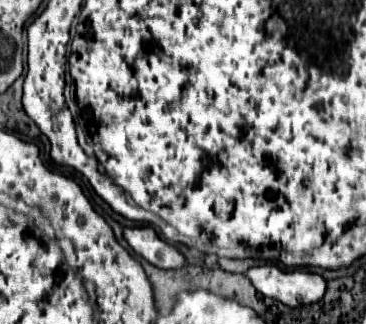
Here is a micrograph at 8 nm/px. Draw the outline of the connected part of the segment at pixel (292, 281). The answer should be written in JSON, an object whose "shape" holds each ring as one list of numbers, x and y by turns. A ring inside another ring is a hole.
{"shape":[[259,265,249,267,245,277,261,295,289,307,317,303,325,293,325,279,321,275,299,269,283,271,277,265]]}

